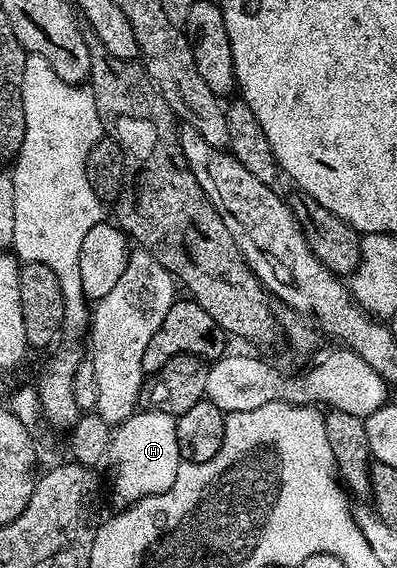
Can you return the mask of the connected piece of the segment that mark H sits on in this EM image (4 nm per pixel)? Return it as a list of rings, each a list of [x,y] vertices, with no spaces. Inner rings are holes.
[[[139,410],[114,427],[106,461],[111,462],[111,486],[123,504],[134,504],[151,494],[164,494],[177,480],[181,459],[177,448],[176,415]]]

